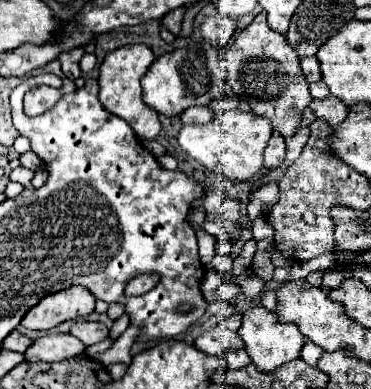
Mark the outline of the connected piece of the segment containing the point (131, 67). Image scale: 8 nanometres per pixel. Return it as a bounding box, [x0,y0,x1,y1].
[98,44,160,140]

